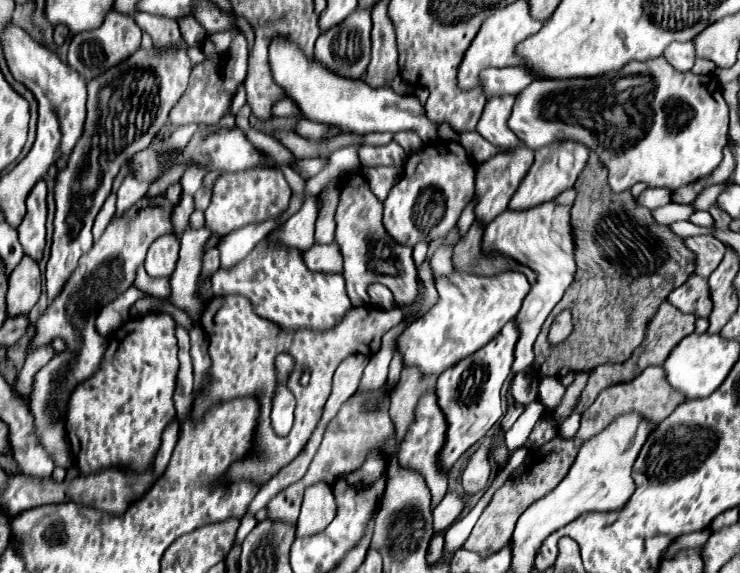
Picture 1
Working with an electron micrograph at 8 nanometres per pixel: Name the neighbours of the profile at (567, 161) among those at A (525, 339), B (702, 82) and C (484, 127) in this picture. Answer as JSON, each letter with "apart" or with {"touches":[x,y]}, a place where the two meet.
{"A":{"touches":[530,208]},"B":{"touches":[565,140]},"C":"apart"}

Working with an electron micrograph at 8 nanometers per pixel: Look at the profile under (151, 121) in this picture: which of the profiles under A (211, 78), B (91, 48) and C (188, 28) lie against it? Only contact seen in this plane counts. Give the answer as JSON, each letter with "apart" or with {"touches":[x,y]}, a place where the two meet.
{"A":{"touches":[181,95]},"B":{"touches":[113,67]},"C":{"touches":[180,33]}}

